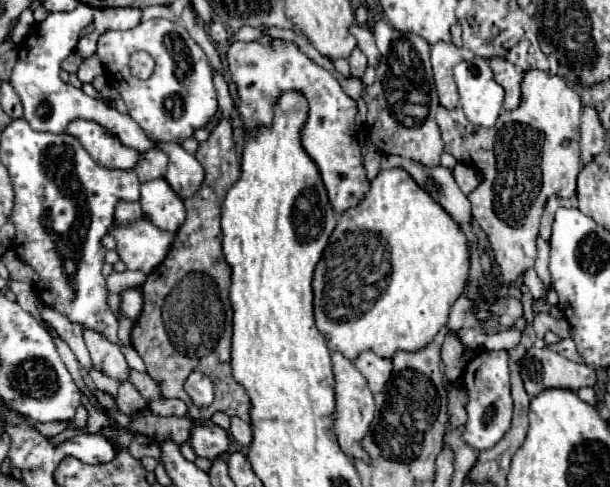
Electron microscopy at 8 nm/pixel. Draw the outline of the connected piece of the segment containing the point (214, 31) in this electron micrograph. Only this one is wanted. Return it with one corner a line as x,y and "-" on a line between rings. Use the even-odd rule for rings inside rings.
213,21
213,23
209,25
209,35
211,35
211,39
213,39
215,43
227,43
227,39
229,39
229,33
227,33
225,25
219,23
219,21

